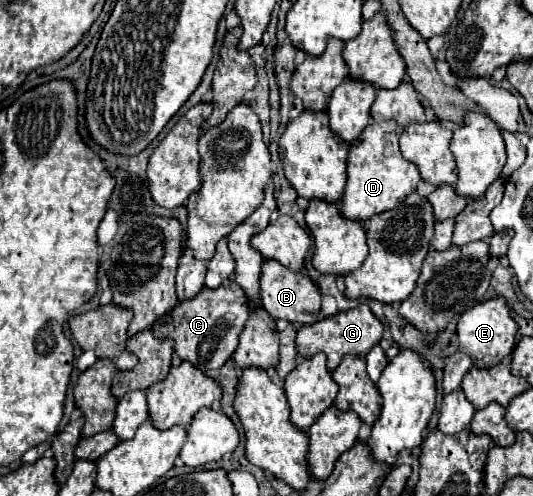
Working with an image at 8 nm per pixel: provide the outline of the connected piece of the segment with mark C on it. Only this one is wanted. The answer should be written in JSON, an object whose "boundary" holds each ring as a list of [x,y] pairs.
{"boundary":[[[224,238],[216,246],[216,254],[208,264],[208,274],[206,274],[208,288],[204,286],[192,300],[180,302],[172,312],[164,314],[152,326],[158,338],[172,338],[174,352],[182,360],[190,360],[192,364],[198,364],[200,370],[220,368],[220,364],[232,358],[234,350],[238,348],[238,338],[242,334],[242,328],[246,326],[246,320],[250,316],[250,306],[244,290],[236,284],[234,278],[228,278],[232,276],[232,272],[234,272],[234,258],[228,250],[228,240]]]}

